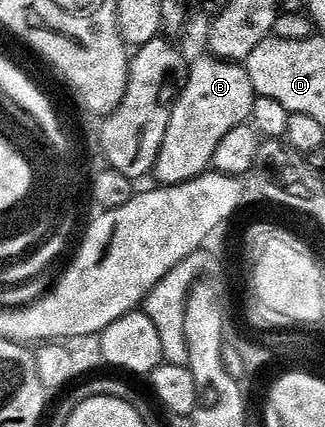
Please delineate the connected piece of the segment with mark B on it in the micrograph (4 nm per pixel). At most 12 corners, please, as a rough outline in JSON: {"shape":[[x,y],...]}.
{"shape":[[236,62],[189,63],[154,182],[209,171],[256,93]]}

